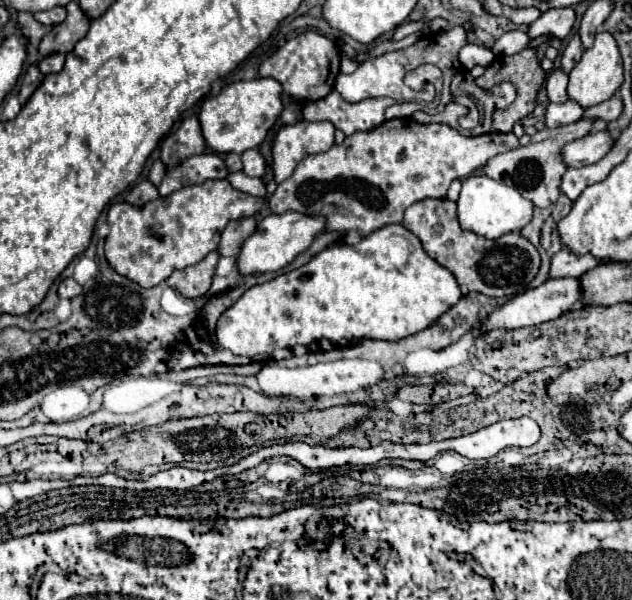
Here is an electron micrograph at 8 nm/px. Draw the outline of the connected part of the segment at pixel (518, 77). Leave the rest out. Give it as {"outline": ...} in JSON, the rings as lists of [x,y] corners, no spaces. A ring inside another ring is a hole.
{"outline":[[[523,49],[523,51],[519,51],[517,55],[511,55],[511,57],[497,57],[497,59],[487,67],[485,75],[479,77],[479,79],[475,79],[475,81],[477,81],[477,85],[483,87],[483,89],[487,89],[487,87],[491,87],[491,85],[495,85],[495,83],[499,83],[499,81],[513,81],[513,83],[517,85],[517,89],[519,89],[517,101],[515,101],[511,107],[507,107],[505,111],[495,111],[495,113],[493,113],[493,131],[497,131],[497,133],[509,133],[509,131],[513,131],[513,125],[515,125],[517,121],[521,121],[523,117],[527,117],[529,113],[533,113],[537,93],[539,93],[539,89],[541,89],[541,85],[543,85],[543,81],[545,81],[545,71],[543,71],[541,65],[539,65],[537,49]]]}

